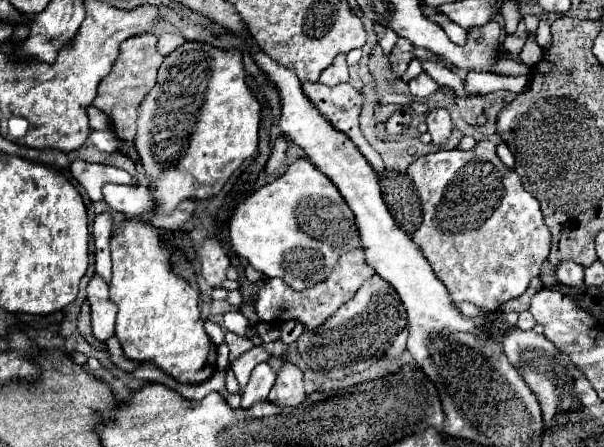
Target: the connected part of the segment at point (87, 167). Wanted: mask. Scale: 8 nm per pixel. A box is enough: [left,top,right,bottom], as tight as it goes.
[70,159,132,201]

